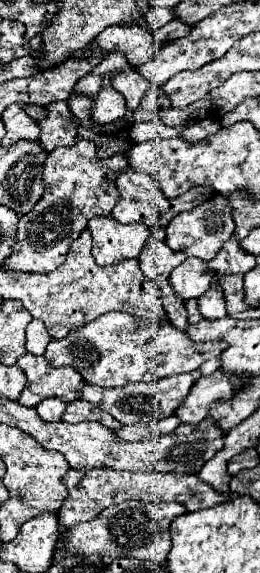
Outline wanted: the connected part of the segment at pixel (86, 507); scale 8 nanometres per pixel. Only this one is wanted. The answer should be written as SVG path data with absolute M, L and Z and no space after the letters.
M95 468L89 472L69 470L65 476L65 486L69 488L69 498L59 510L59 524L71 528L83 520L93 520L101 510L121 504L125 500L141 500L141 502L179 502L189 512L205 510L217 506L225 500L231 500L233 494L219 494L209 484L199 480L197 476L181 476L177 472L169 472L165 476L157 476L153 472L137 474L137 472L117 472L107 468Z

